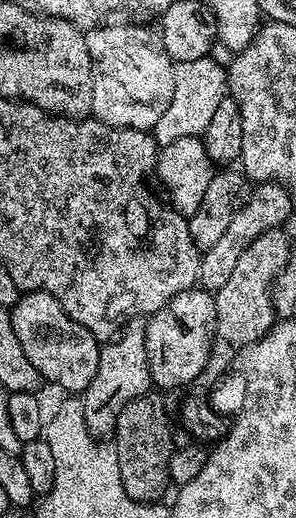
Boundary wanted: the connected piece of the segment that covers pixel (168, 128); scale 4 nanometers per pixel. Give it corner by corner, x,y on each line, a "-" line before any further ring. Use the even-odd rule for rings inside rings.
207,56
200,60
175,63
173,79
176,88
173,89
172,102
152,131
159,145
175,142
183,136
199,137
205,133
208,121
212,120
217,105
226,97
228,90
225,67
212,59

